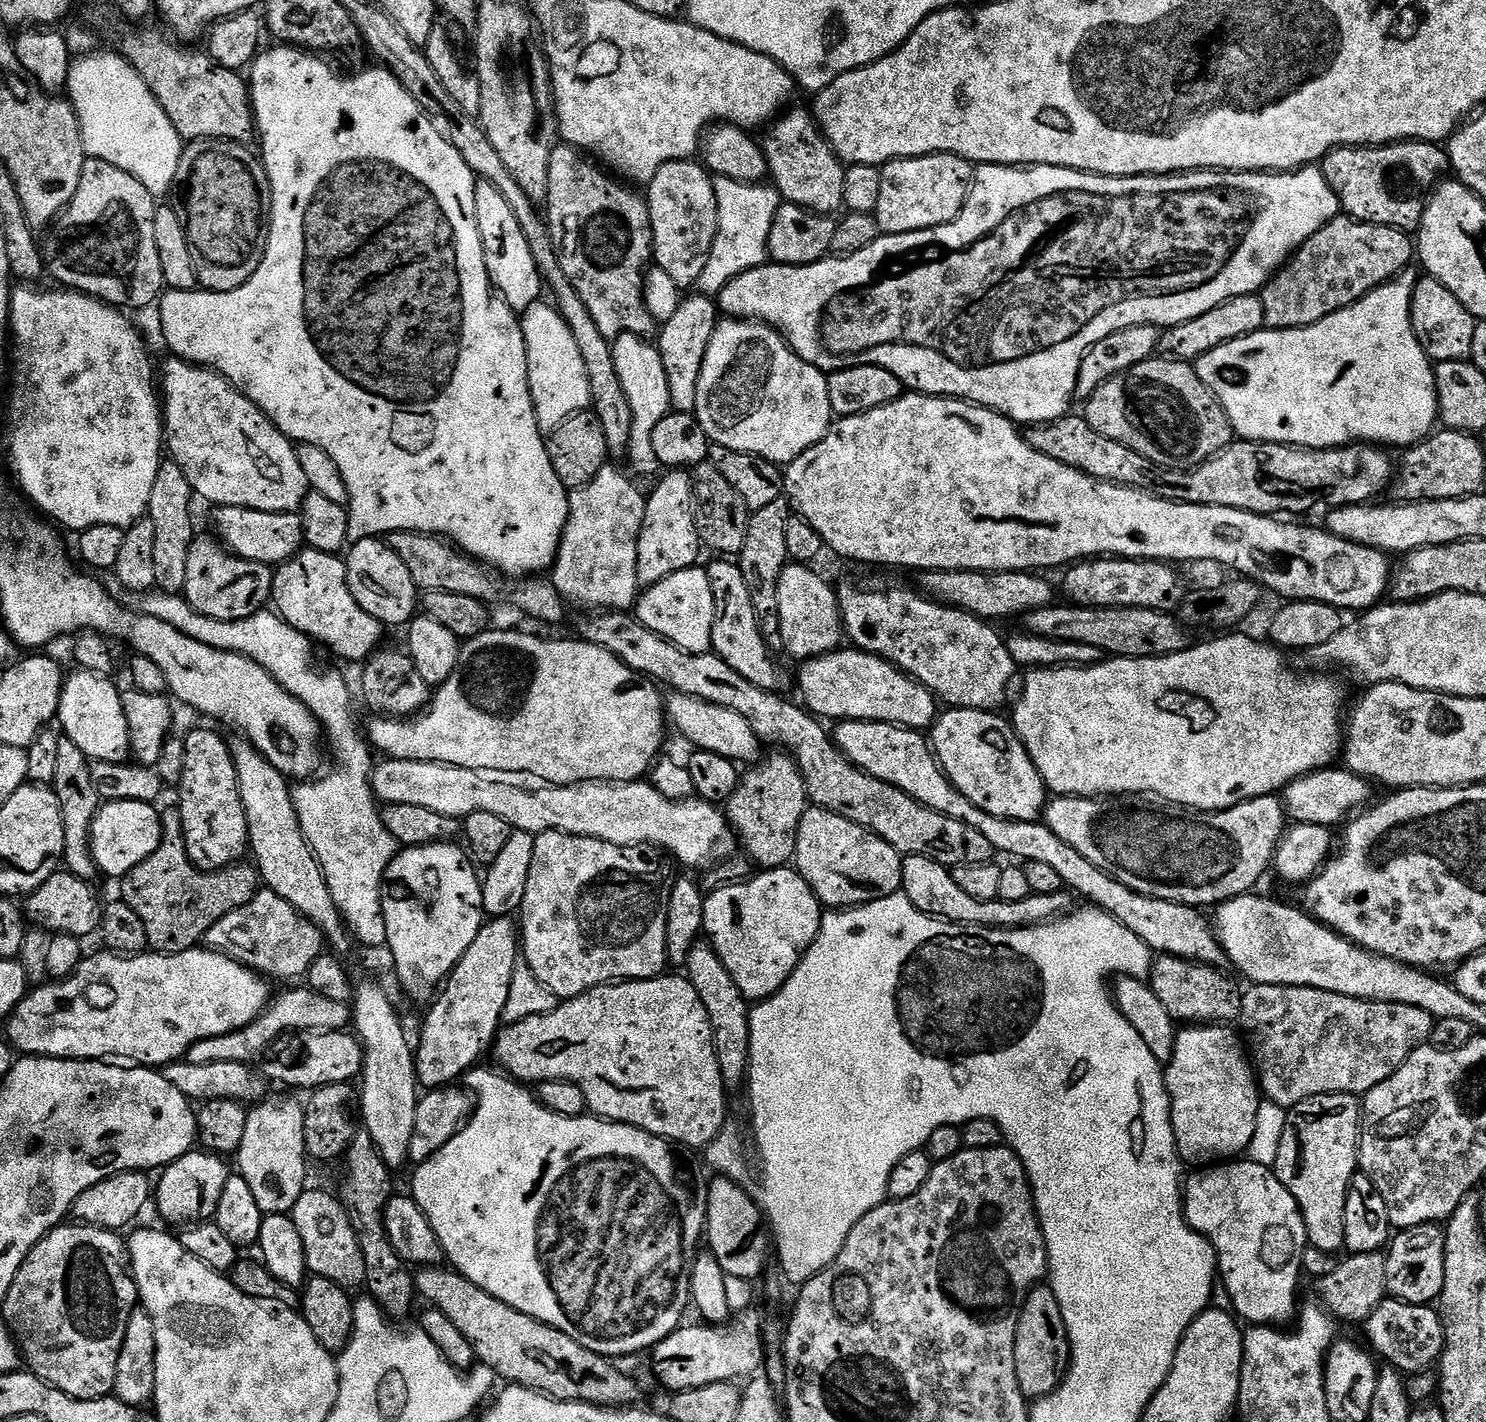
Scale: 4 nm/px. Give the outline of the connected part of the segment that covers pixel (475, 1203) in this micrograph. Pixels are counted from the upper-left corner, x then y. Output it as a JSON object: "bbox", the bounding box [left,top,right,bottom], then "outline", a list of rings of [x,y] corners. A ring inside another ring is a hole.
{"bbox":[410,1067,708,1358],"outline":[[[484,1067],[473,1068],[462,1080],[463,1087],[474,1093],[474,1111],[468,1117],[467,1124],[459,1134],[450,1138],[450,1142],[446,1142],[446,1146],[442,1146],[442,1150],[438,1150],[425,1164],[419,1165],[412,1176],[410,1195],[426,1214],[430,1226],[434,1226],[434,1234],[438,1234],[447,1263],[474,1282],[474,1286],[482,1286],[486,1294],[506,1302],[506,1306],[514,1306],[514,1310],[546,1326],[554,1326],[554,1330],[562,1330],[562,1334],[570,1334],[574,1342],[582,1342],[582,1346],[586,1346],[586,1350],[594,1350],[594,1354],[617,1358],[632,1356],[635,1352],[647,1353],[681,1327],[683,1320],[680,1319],[684,1311],[690,1308],[690,1274],[708,1218],[705,1181],[700,1181],[695,1170],[675,1152],[677,1149],[673,1141],[629,1124],[613,1124],[611,1120],[601,1120],[591,1114],[560,1116],[544,1107],[533,1093],[531,1096],[521,1081],[501,1074],[495,1067]]]}

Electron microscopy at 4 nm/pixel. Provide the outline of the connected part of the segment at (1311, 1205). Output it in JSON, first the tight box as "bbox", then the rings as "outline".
{"bbox":[1274,1092,1361,1254],"outline":[[[1345,1092],[1322,1094],[1298,1102],[1298,1106],[1288,1109],[1286,1131],[1274,1165],[1282,1186],[1286,1186],[1294,1202],[1298,1202],[1309,1245],[1333,1254],[1344,1248],[1346,1194],[1358,1171],[1361,1115],[1361,1101]]]}

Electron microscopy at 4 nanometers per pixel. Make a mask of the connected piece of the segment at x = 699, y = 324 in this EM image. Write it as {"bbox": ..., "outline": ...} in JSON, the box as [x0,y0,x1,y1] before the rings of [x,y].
{"bbox":[658,295,718,413],"outline":[[[688,295],[681,299],[678,310],[674,310],[674,318],[663,321],[658,332],[658,347],[666,368],[672,408],[678,412],[695,413],[698,402],[698,374],[702,374],[702,362],[706,358],[708,343],[718,323],[718,304],[711,296]]]}

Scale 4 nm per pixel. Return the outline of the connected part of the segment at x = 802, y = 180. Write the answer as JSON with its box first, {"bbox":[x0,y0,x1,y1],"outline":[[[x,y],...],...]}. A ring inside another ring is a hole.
{"bbox":[762,108,845,214],"outline":[[[800,108],[787,112],[767,129],[768,137],[762,140],[771,183],[779,192],[781,201],[797,204],[811,212],[836,214],[844,208],[845,165],[809,113],[807,116]]]}

